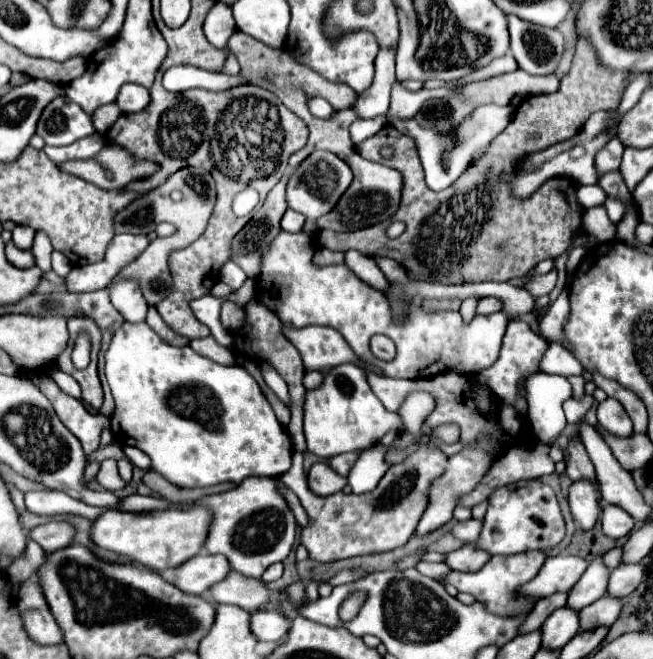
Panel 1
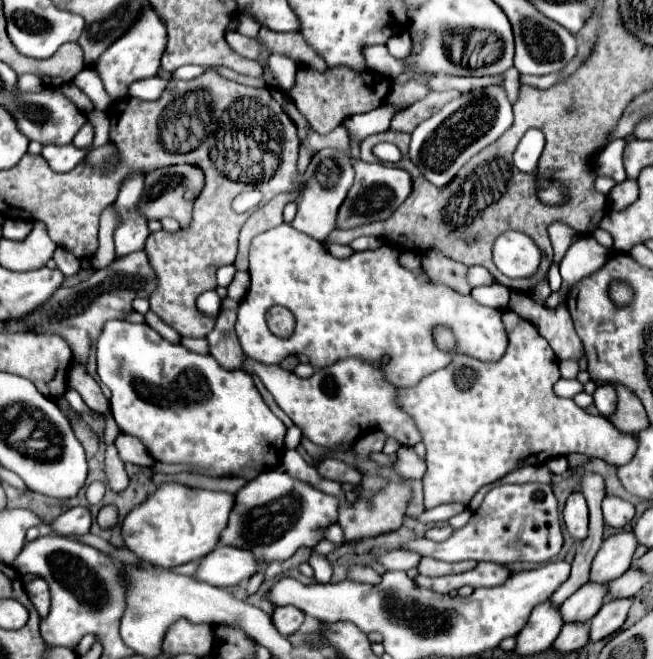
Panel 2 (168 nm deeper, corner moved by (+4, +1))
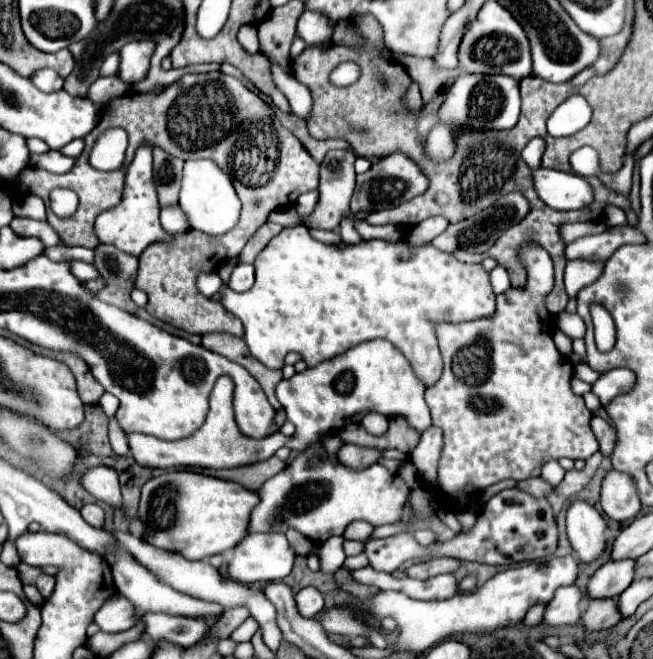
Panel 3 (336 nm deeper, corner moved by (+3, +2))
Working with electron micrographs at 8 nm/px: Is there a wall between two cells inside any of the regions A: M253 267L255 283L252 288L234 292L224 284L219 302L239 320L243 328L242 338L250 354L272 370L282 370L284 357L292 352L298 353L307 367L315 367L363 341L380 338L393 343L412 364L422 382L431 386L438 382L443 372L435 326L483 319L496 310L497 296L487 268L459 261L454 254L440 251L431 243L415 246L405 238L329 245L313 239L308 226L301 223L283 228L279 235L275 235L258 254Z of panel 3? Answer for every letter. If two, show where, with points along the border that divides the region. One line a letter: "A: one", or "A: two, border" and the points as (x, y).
A: one

